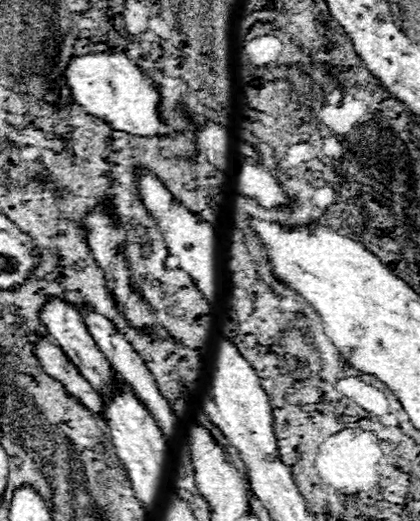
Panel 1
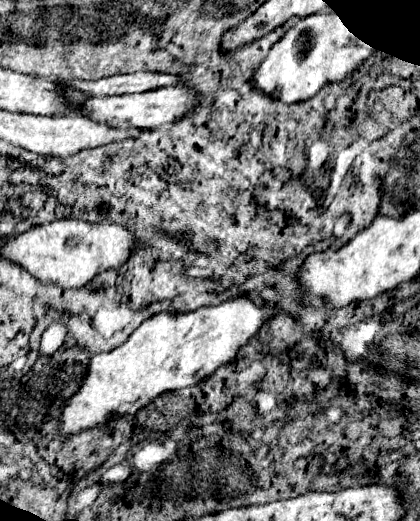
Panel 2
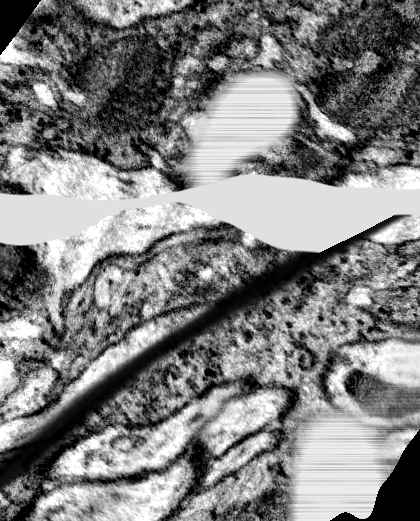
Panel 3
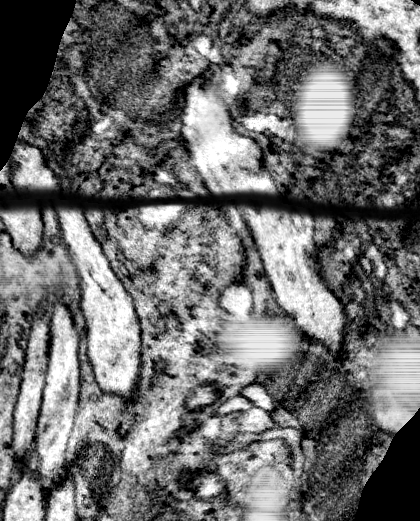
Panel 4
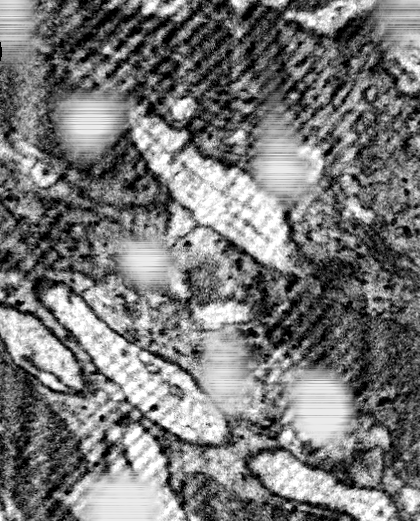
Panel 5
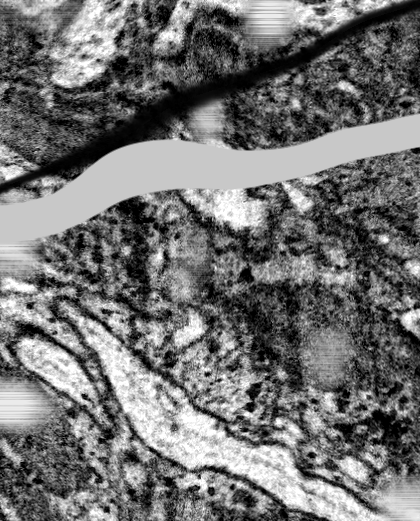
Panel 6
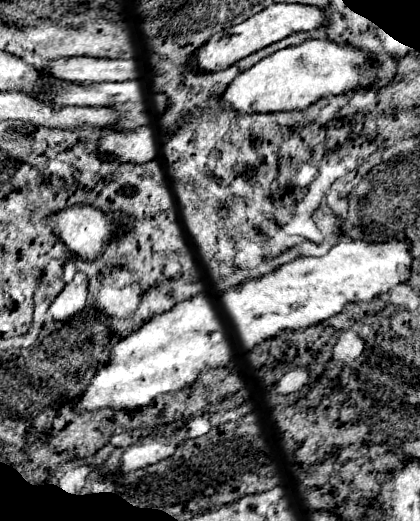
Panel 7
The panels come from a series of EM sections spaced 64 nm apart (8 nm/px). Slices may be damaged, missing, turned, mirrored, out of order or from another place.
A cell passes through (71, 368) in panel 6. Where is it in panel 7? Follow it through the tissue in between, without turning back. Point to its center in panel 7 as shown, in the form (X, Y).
(221, 49)

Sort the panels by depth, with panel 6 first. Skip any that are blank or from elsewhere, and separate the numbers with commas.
6, 5, 4, 7, 2, 3, 1

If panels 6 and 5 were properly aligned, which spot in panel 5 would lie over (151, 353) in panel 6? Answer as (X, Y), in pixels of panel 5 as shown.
(155, 350)

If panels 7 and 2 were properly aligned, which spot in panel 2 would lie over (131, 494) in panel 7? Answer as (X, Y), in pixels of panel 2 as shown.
(139, 490)

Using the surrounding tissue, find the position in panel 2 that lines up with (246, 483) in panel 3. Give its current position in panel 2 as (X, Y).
(149, 53)

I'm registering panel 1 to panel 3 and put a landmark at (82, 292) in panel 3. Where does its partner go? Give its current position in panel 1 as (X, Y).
(320, 340)

